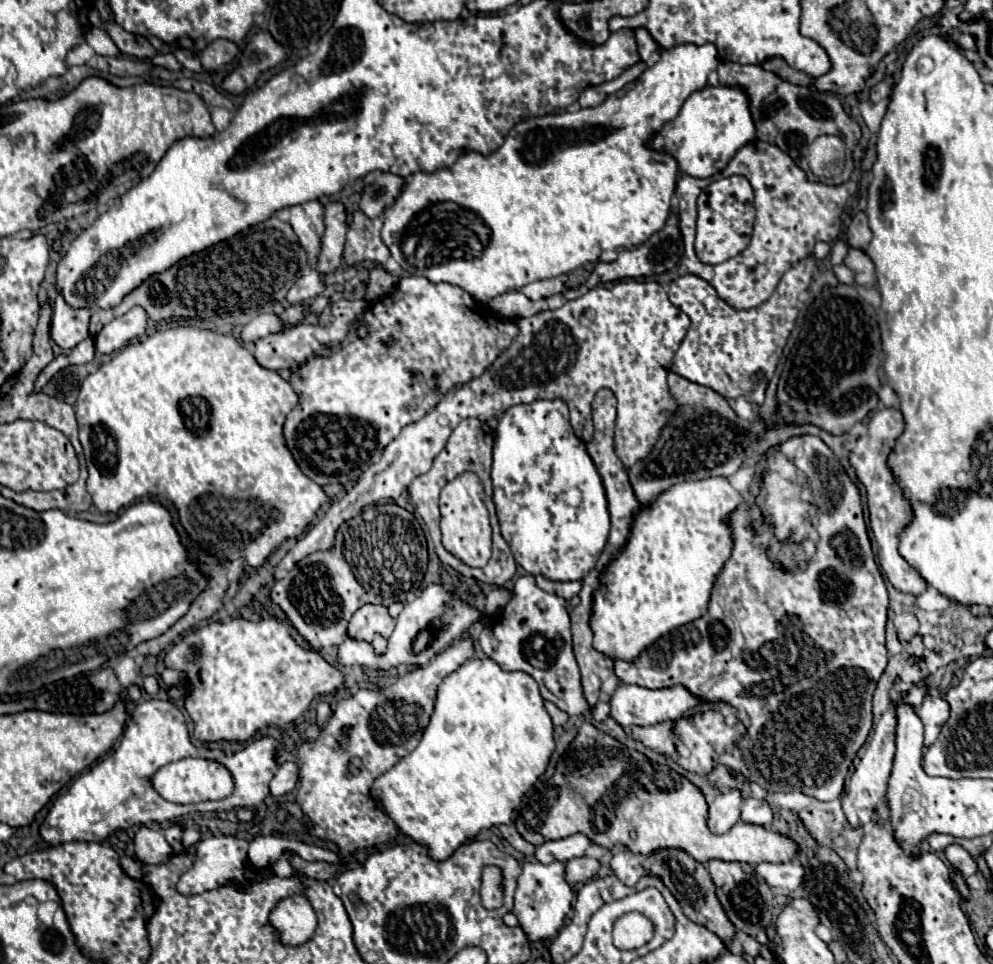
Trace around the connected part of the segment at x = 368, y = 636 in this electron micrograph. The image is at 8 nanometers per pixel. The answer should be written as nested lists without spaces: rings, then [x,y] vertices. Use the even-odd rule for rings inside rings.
[[[363,605],[351,619],[347,633],[353,639],[373,641],[373,635],[379,633],[383,637],[389,637],[393,633],[393,619],[387,613],[387,607],[381,605]]]

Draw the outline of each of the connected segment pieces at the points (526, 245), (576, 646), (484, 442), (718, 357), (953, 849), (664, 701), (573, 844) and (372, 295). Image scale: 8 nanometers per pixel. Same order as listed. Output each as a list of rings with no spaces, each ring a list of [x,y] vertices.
[[[685,43],[685,45],[677,45],[671,47],[667,51],[661,53],[659,61],[649,67],[629,89],[623,89],[615,95],[609,95],[601,105],[597,107],[589,107],[589,109],[579,109],[577,113],[553,113],[553,115],[545,115],[545,117],[533,117],[527,119],[519,125],[515,125],[505,143],[493,151],[491,155],[479,155],[479,153],[465,153],[461,155],[455,165],[447,167],[447,169],[439,169],[435,173],[413,173],[405,179],[405,185],[401,187],[399,197],[395,199],[393,205],[389,205],[383,211],[383,229],[381,229],[381,239],[385,241],[385,245],[391,251],[391,257],[411,275],[417,277],[427,277],[431,283],[453,283],[459,285],[461,289],[465,289],[473,299],[487,303],[493,297],[519,289],[523,285],[529,285],[533,281],[541,281],[541,279],[551,279],[563,273],[569,273],[585,263],[597,261],[599,255],[607,249],[621,249],[621,247],[629,247],[629,245],[641,245],[643,241],[647,241],[653,233],[657,233],[669,211],[671,211],[671,197],[675,191],[675,177],[677,177],[677,163],[671,155],[667,153],[659,153],[647,147],[649,137],[659,131],[669,119],[673,119],[683,101],[693,93],[699,91],[707,85],[707,75],[709,71],[717,69],[719,61],[717,61],[717,49],[713,45],[693,45],[693,43]]]
[[[593,569],[585,579],[583,579],[583,589],[579,591],[581,603],[573,607],[571,615],[571,633],[573,633],[573,653],[581,669],[583,677],[583,693],[591,705],[597,703],[599,691],[603,681],[613,675],[613,661],[601,653],[597,653],[591,647],[591,627],[589,627],[589,617],[591,617],[591,601],[593,601],[593,591],[597,589],[599,583],[599,571]]]
[[[465,419],[453,431],[453,435],[449,437],[447,447],[435,457],[433,467],[425,475],[419,475],[407,489],[409,499],[415,505],[415,511],[423,517],[425,525],[429,527],[429,533],[431,533],[431,539],[433,539],[433,545],[435,545],[435,551],[437,551],[441,563],[451,565],[455,571],[459,571],[461,575],[467,575],[467,577],[469,577],[469,567],[461,565],[461,561],[455,561],[453,555],[447,553],[441,545],[441,535],[439,535],[439,491],[445,487],[445,483],[453,481],[459,473],[465,473],[465,471],[471,471],[471,473],[479,475],[485,489],[493,489],[493,485],[491,485],[491,449],[493,449],[493,431],[491,431],[491,427],[483,421],[479,421],[479,419]]]
[[[813,255],[799,261],[781,277],[775,293],[765,303],[747,311],[727,305],[717,291],[697,275],[683,275],[675,279],[669,285],[669,299],[691,319],[691,327],[673,357],[671,371],[693,383],[711,387],[727,399],[737,399],[747,393],[757,405],[761,405],[767,379],[775,373],[783,347],[795,327],[799,315],[797,297],[809,289],[815,269],[817,259]]]
[[[949,845],[949,847],[945,849],[945,857],[951,861],[951,865],[953,865],[955,871],[957,871],[955,883],[959,885],[959,891],[967,897],[967,895],[969,895],[969,889],[967,889],[967,885],[965,885],[965,877],[977,873],[977,863],[975,863],[975,861],[971,859],[971,855],[969,855],[963,847],[959,847],[959,845]]]
[[[619,683],[613,697],[611,697],[611,717],[621,725],[621,727],[645,727],[645,725],[655,725],[661,721],[675,721],[687,715],[691,709],[699,707],[701,701],[693,697],[685,687],[669,687],[669,689],[645,689],[639,685],[627,685]]]
[[[581,833],[569,835],[565,839],[557,839],[557,841],[545,841],[545,843],[537,845],[535,859],[541,863],[569,861],[573,857],[581,857],[589,845],[591,845],[591,841]]]
[[[371,267],[369,269],[369,283],[367,283],[367,291],[365,291],[365,299],[367,301],[375,301],[381,299],[385,295],[389,295],[393,291],[393,287],[397,285],[399,277],[385,271],[383,267]]]

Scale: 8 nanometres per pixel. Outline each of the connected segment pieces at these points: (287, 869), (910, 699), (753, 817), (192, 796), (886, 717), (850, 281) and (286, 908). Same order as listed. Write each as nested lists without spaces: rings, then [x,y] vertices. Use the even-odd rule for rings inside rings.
[[[284,850],[279,858],[279,860],[273,864],[272,868],[276,875],[279,877],[291,877],[291,865],[289,863],[289,858],[291,855],[295,854],[294,851]]]
[[[911,685],[907,689],[907,693],[901,697],[901,701],[905,701],[905,705],[913,705],[913,711],[917,711],[917,707],[921,705],[923,697],[927,695],[927,685]]]
[[[745,799],[743,807],[741,807],[741,821],[743,823],[751,823],[751,825],[765,825],[771,827],[771,807],[767,801],[759,801],[759,799]]]
[[[187,757],[187,759],[161,767],[157,771],[157,775],[153,777],[153,785],[163,799],[181,803],[181,805],[217,801],[217,799],[225,799],[225,797],[229,797],[229,793],[233,793],[233,777],[225,769],[225,765],[221,765],[219,761],[213,761],[213,759],[201,759],[201,757]]]
[[[889,705],[889,709],[881,715],[879,723],[873,729],[873,737],[867,741],[867,749],[859,759],[859,767],[855,765],[855,771],[851,775],[847,793],[843,793],[841,797],[841,807],[845,811],[847,821],[851,823],[851,827],[859,827],[859,819],[857,819],[857,811],[865,809],[865,807],[877,807],[883,799],[885,799],[885,791],[887,791],[887,779],[891,773],[891,763],[893,763],[893,755],[895,755],[895,727],[897,727],[897,705]]]
[[[835,265],[833,271],[835,271],[835,275],[837,275],[837,279],[839,279],[841,283],[845,283],[845,285],[855,285],[853,271],[851,271],[847,265]]]
[[[295,895],[293,899],[283,899],[279,907],[273,909],[269,923],[279,931],[279,941],[283,945],[297,947],[313,937],[317,917],[311,903],[307,903],[303,895]]]

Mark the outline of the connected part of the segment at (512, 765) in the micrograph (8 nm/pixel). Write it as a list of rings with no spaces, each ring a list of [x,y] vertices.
[[[469,659],[467,663],[463,663],[457,671],[453,671],[451,675],[447,675],[443,679],[443,683],[439,685],[437,691],[437,703],[435,703],[435,711],[431,715],[431,721],[417,745],[415,751],[411,751],[407,757],[403,757],[393,769],[389,769],[387,773],[383,773],[381,777],[377,777],[377,781],[373,783],[375,787],[375,795],[373,797],[381,797],[381,805],[387,811],[387,815],[399,825],[401,833],[409,835],[411,839],[415,839],[417,843],[427,845],[429,855],[437,861],[447,859],[461,843],[465,843],[467,839],[475,837],[481,829],[489,829],[493,825],[501,825],[501,823],[511,823],[511,815],[517,809],[517,805],[521,803],[523,795],[527,793],[537,783],[539,777],[545,773],[549,759],[555,751],[555,739],[553,739],[553,723],[549,713],[543,707],[543,697],[539,693],[539,685],[537,681],[533,681],[533,677],[529,677],[527,673],[521,671],[513,671],[513,673],[505,673],[493,659]]]

